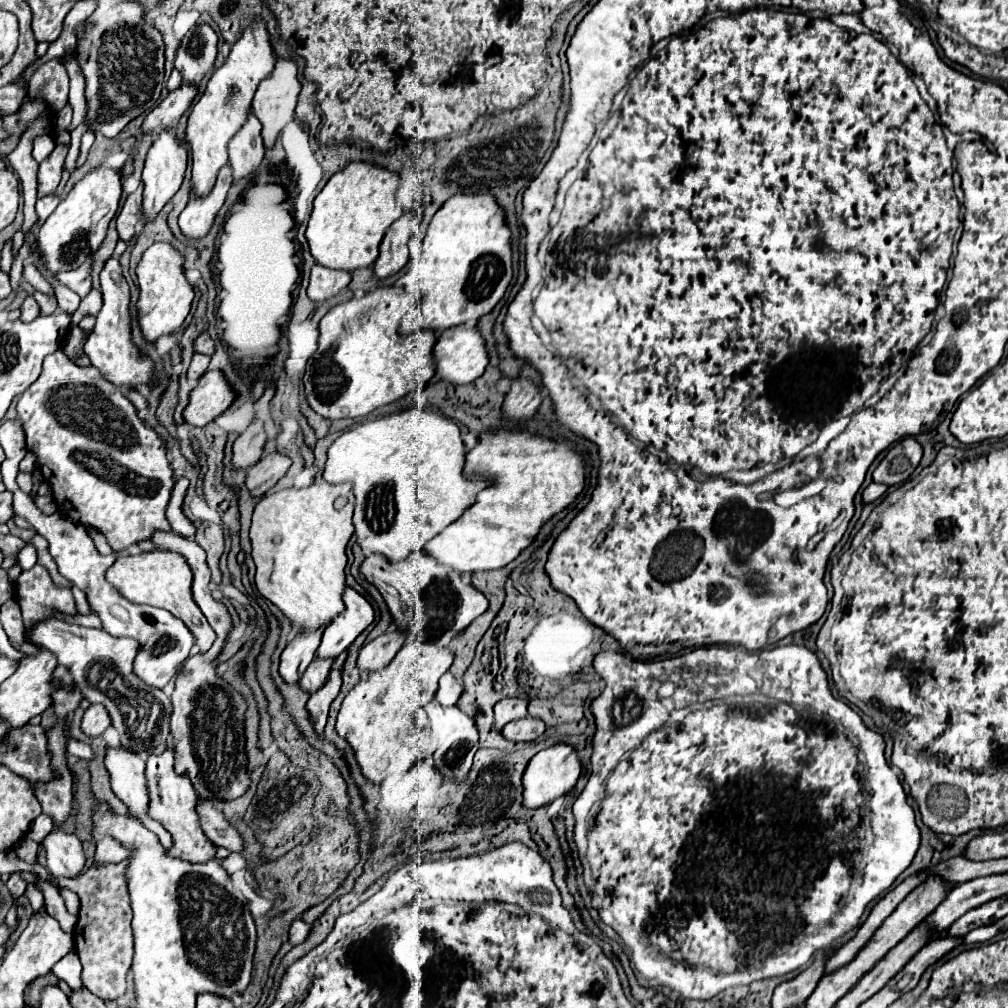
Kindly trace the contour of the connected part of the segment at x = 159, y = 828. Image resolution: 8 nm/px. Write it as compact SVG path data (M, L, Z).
M110 748L106 754L106 768L112 778L112 792L120 798L130 816L136 816L144 826L154 832L164 844L164 848L172 846L170 832L158 822L148 816L148 790L146 790L146 776L144 776L144 760L130 750L124 748Z

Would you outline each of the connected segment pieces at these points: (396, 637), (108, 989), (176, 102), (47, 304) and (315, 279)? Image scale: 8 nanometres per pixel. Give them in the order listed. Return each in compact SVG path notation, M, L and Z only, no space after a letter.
M398 628L392 632L386 632L378 638L374 638L372 642L364 644L364 648L360 650L358 656L358 668L362 670L362 678L366 678L366 674L380 670L384 666L390 664L390 660L396 656L396 652L402 648L406 640L406 632L400 632Z
M122 860L118 864L92 864L90 868L86 868L78 878L57 878L56 886L58 888L67 888L76 892L80 898L80 912L78 912L78 922L74 926L74 952L78 954L80 962L82 962L82 982L84 986L96 994L102 1000L118 1000L120 996L124 996L126 992L126 974L130 970L132 964L132 908L130 908L130 900L128 900L128 886L124 880L124 864L128 864L128 860Z
M180 84L176 90L168 92L168 96L146 116L142 126L144 132L158 134L162 128L176 126L180 116L190 108L196 92L194 84Z
M34 292L34 298L36 298L36 302L40 304L40 310L42 310L44 316L56 312L56 298L54 298L54 296L42 294L42 292Z
M320 264L312 266L310 274L310 286L308 286L308 298L314 302L324 302L332 296L336 296L340 290L344 290L352 280L350 272L330 270Z

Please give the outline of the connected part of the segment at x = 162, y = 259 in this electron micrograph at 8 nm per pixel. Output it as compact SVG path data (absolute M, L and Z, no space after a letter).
M156 242L144 252L136 268L136 276L140 288L140 300L138 300L140 326L146 340L156 342L162 334L176 332L184 324L194 300L194 290L184 276L184 256L170 244Z

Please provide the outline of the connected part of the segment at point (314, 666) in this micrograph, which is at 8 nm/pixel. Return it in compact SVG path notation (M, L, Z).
M314 658L312 664L308 664L308 668L304 670L304 676L300 676L300 686L302 686L304 690L308 690L310 694L316 692L316 688L320 688L320 686L328 680L332 662L334 662L334 660Z

